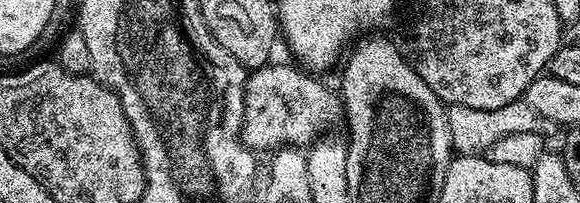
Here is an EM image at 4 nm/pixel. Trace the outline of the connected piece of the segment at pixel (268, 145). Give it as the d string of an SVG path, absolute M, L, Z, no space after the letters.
M276 62L255 68L244 86L244 124L240 134L244 144L257 152L268 153L285 145L307 148L317 136L327 132L324 130L331 123L342 119L341 96L320 80L323 78L304 69L299 71L288 63Z

